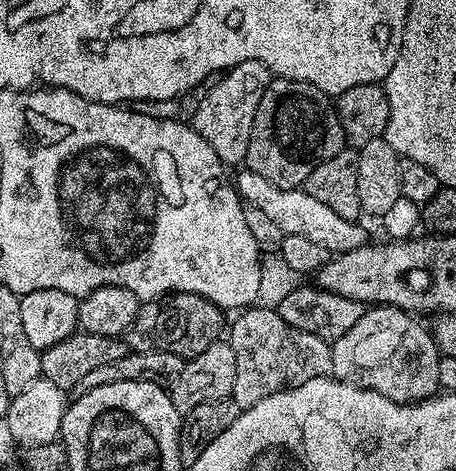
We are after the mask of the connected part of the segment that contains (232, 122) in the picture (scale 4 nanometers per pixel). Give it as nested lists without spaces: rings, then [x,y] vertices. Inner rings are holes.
[[[250,60],[227,69],[210,85],[212,88],[207,93],[204,91],[200,95],[193,127],[205,142],[209,142],[209,146],[213,146],[213,154],[221,158],[223,165],[242,165],[246,161],[249,138],[253,134],[253,118],[257,106],[261,106],[261,94],[265,94],[272,79],[273,74],[264,64]]]

